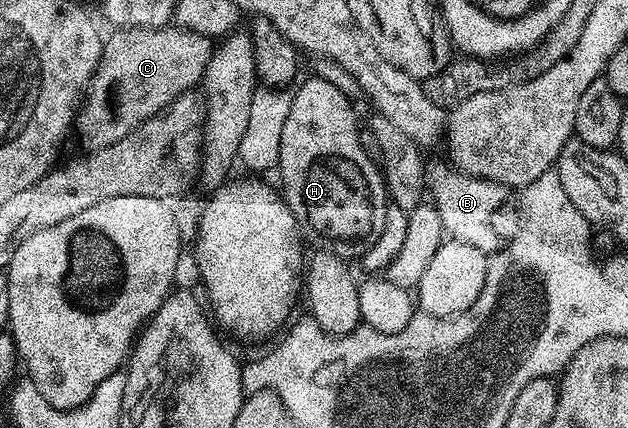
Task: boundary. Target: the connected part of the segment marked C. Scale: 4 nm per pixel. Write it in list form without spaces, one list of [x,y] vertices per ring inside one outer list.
[[[176,25],[163,27],[123,27],[112,32],[114,35],[104,40],[101,48],[101,60],[97,62],[97,72],[89,82],[89,89],[80,107],[77,108],[75,135],[86,152],[92,153],[107,145],[115,145],[127,133],[136,127],[142,127],[151,117],[178,99],[179,96],[192,92],[193,87],[205,78],[205,70],[213,56],[214,40],[199,33],[185,31]]]

